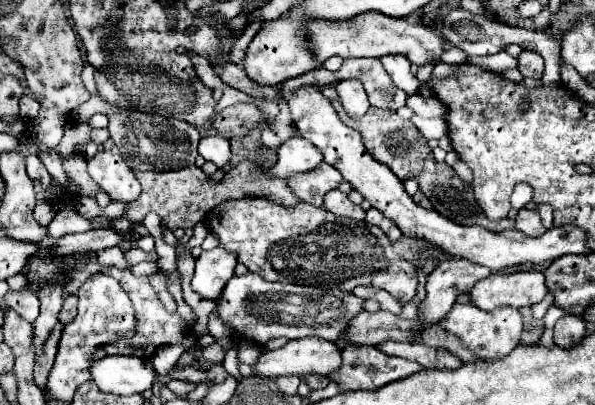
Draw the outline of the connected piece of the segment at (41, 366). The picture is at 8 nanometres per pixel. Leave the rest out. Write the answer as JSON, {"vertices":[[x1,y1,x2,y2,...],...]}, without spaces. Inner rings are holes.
{"vertices":[[58,323,58,325,54,327,54,333,50,333,50,337,48,337,44,355,42,355,42,357,36,361,36,365,34,365,34,379,36,379,36,385,38,385,40,389,46,387,48,373,52,371,52,363,54,363,54,359,56,359,56,351,58,351,58,341,60,341,60,331,62,331,62,327,64,327,62,323]]}

